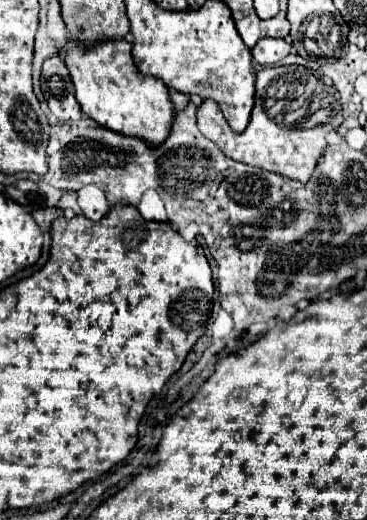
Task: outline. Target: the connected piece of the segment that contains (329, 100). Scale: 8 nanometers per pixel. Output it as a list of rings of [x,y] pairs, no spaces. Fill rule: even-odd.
[[[288,65],[288,67],[270,67],[262,69],[256,75],[256,105],[252,119],[244,133],[234,133],[214,101],[202,101],[198,107],[198,127],[204,137],[214,141],[230,159],[242,161],[246,165],[280,173],[288,179],[308,183],[312,177],[322,151],[326,149],[326,135],[342,121],[342,105],[338,89],[328,77],[316,75],[312,69]],[[316,109],[334,109],[334,123],[318,123],[306,127],[306,119]],[[296,123],[300,123],[296,127]]]

